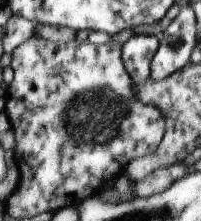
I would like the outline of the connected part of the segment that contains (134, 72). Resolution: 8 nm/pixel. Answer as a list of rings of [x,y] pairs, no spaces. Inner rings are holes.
[[[135,35],[129,38],[122,48],[122,60],[132,82],[141,84],[151,76],[150,66],[153,55],[159,46],[155,35]]]

